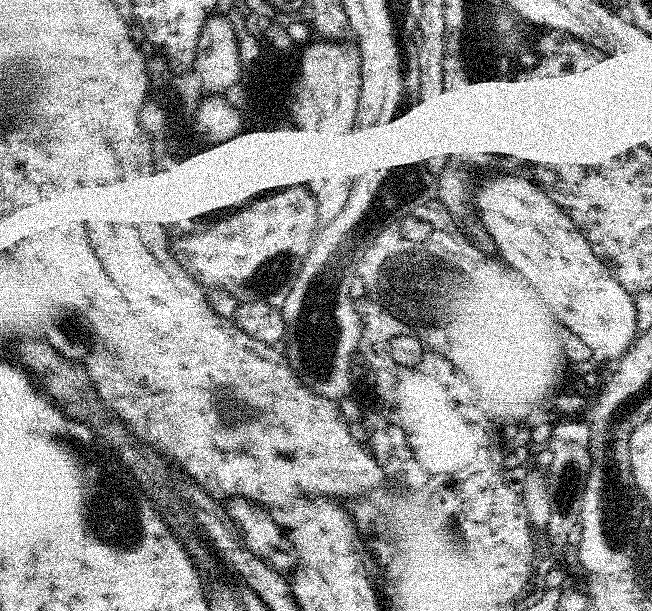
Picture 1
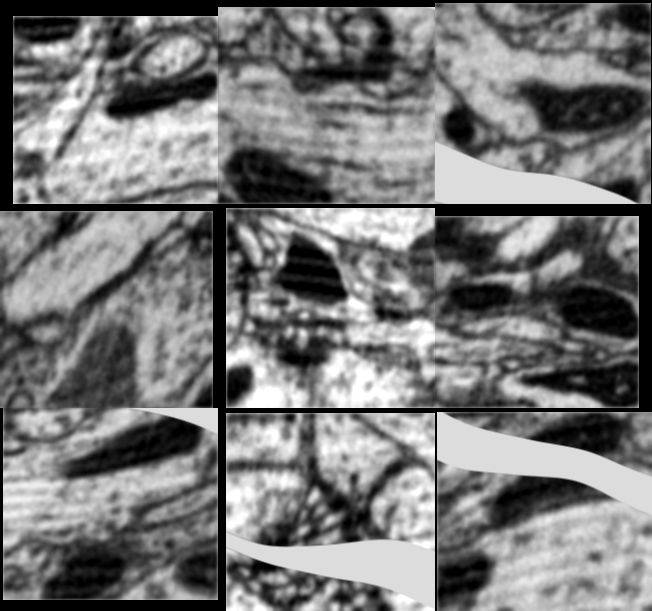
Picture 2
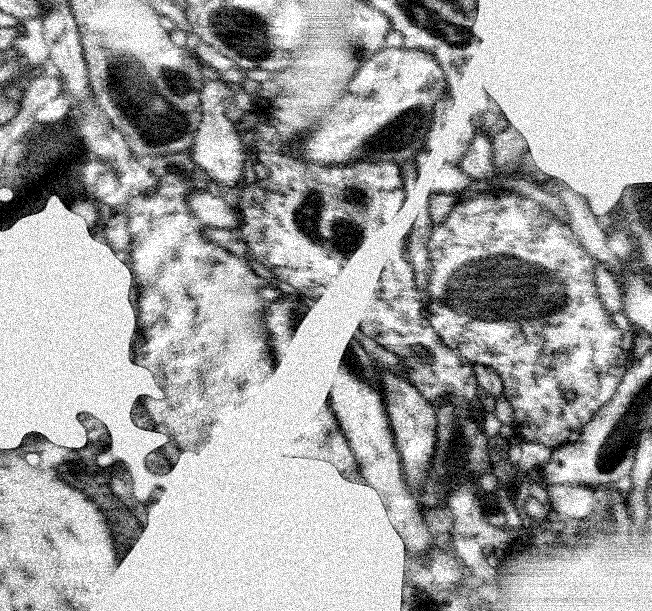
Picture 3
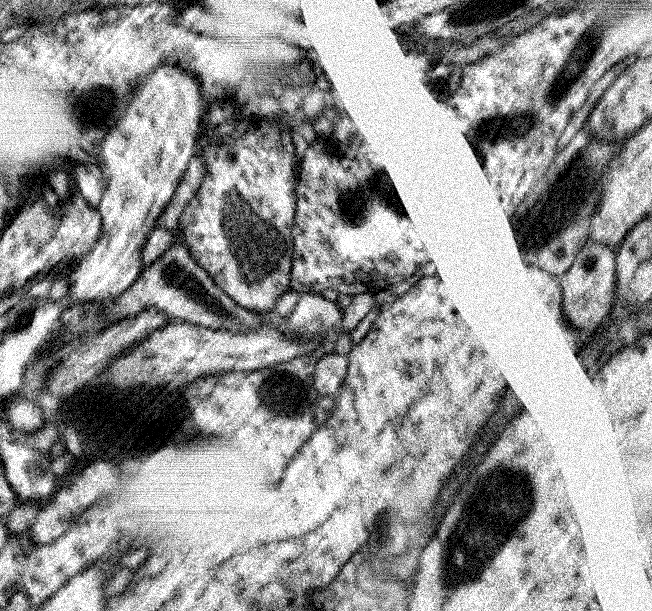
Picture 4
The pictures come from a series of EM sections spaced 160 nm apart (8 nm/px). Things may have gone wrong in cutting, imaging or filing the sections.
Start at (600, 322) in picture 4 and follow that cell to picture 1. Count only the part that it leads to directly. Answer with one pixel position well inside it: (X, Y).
(262, 537)

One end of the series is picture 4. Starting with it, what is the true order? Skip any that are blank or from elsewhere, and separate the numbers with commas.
4, 1, 2, 3

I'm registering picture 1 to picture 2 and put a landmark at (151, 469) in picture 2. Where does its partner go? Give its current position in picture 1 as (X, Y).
(195, 410)

